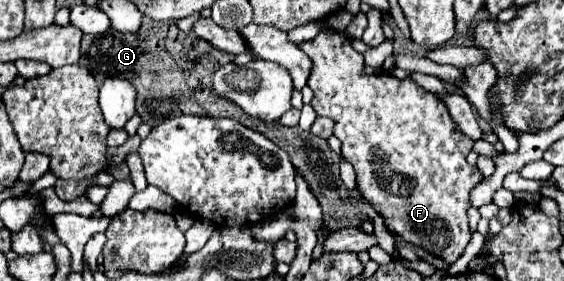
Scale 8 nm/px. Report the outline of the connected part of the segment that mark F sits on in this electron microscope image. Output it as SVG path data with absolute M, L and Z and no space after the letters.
M320 32L316 38L300 42L300 50L312 60L308 78L308 86L314 92L312 106L318 114L334 120L334 136L342 142L342 156L356 170L356 184L362 196L382 214L390 232L454 264L472 238L466 216L470 190L482 182L482 172L466 162L474 140L456 128L446 104L414 80L398 80L390 74L364 74L364 56L352 48L352 38L340 32Z

